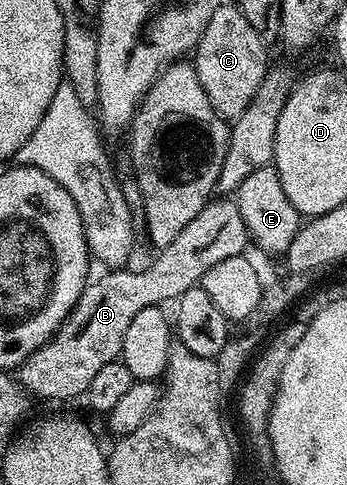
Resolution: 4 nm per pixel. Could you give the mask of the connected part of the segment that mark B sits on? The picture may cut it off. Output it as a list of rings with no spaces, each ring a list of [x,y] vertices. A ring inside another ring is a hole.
[[[211,199],[204,210],[200,210],[184,230],[180,230],[179,236],[153,257],[148,270],[139,273],[110,270],[91,279],[53,338],[37,348],[16,369],[18,383],[31,397],[39,396],[42,400],[85,397],[88,386],[92,386],[92,377],[102,367],[108,366],[108,362],[121,357],[124,333],[140,310],[165,305],[165,300],[177,301],[184,290],[201,285],[204,274],[208,274],[216,262],[243,255],[247,251],[246,244],[248,237],[237,199]]]

